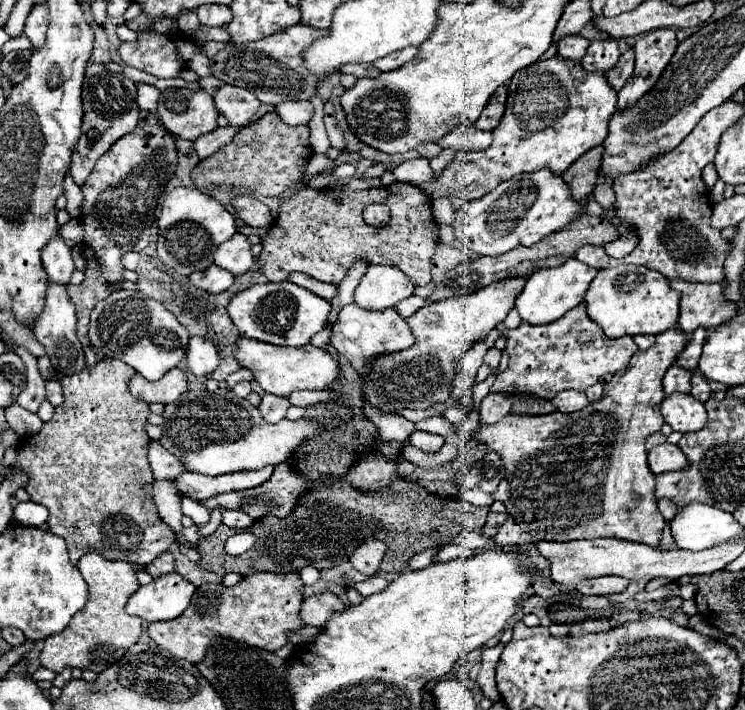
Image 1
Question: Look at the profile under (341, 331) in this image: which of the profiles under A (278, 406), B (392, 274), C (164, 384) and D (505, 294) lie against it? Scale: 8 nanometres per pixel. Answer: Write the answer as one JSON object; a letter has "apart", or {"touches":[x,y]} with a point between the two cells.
{"A":"apart","B":{"touches":[372,309]},"C":"apart","D":{"touches":[394,351]}}

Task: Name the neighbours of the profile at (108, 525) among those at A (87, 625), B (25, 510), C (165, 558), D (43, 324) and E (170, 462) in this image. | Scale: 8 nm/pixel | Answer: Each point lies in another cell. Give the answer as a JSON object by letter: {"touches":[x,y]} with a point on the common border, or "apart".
{"A":{"touches":[106,558]},"B":{"touches":[44,506]},"C":{"touches":[156,557]},"D":{"touches":[74,373]},"E":{"touches":[148,461]}}

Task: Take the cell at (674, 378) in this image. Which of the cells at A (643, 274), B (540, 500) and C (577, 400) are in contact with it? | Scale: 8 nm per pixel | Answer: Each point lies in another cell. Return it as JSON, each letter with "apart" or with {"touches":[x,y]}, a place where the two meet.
{"A":"apart","B":{"touches":[663,378]},"C":"apart"}

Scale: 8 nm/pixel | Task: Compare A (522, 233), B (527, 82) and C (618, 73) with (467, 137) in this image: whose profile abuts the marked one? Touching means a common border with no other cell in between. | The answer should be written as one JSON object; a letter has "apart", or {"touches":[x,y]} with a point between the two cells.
{"A":"apart","B":{"touches":[479,150]},"C":"apart"}

